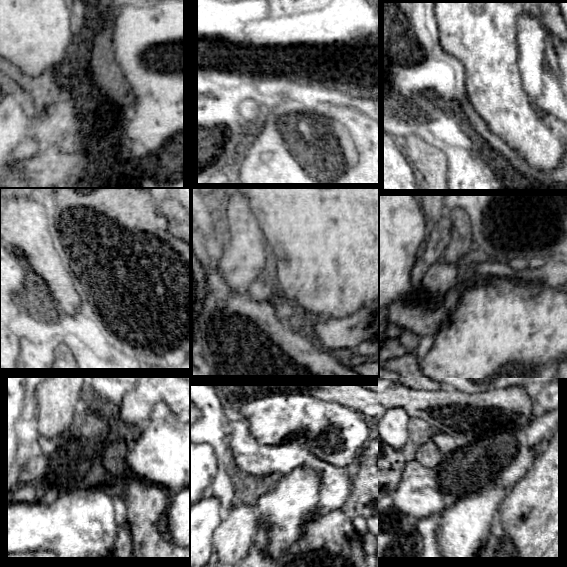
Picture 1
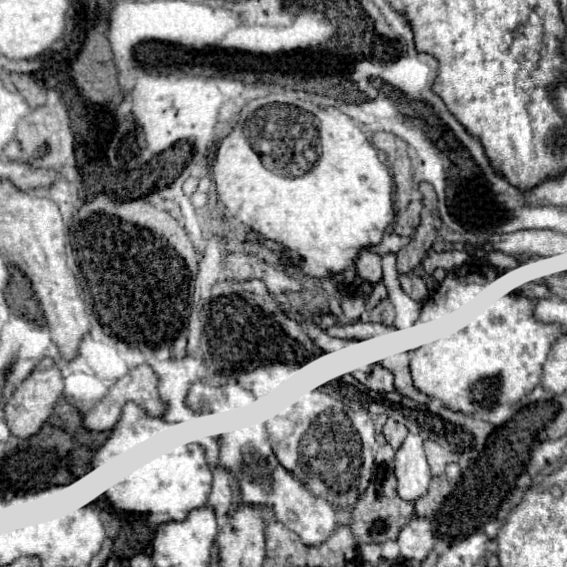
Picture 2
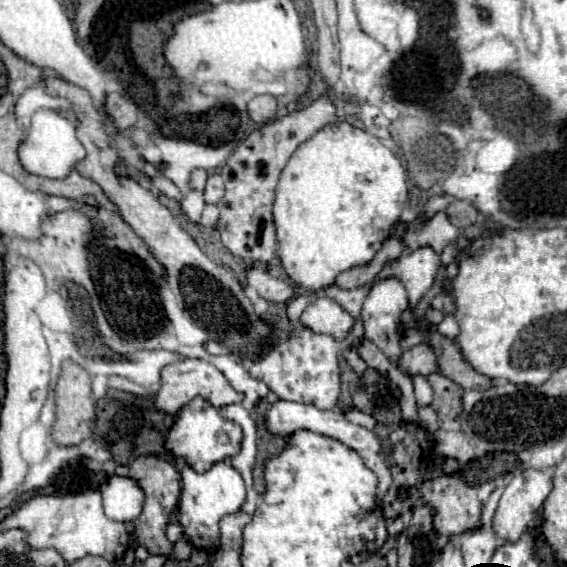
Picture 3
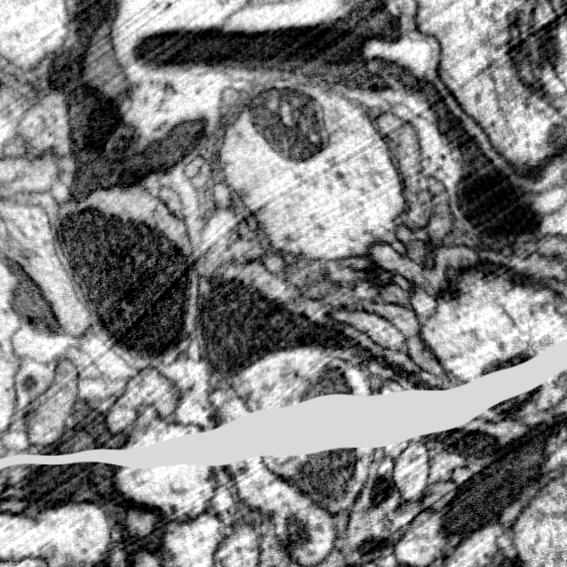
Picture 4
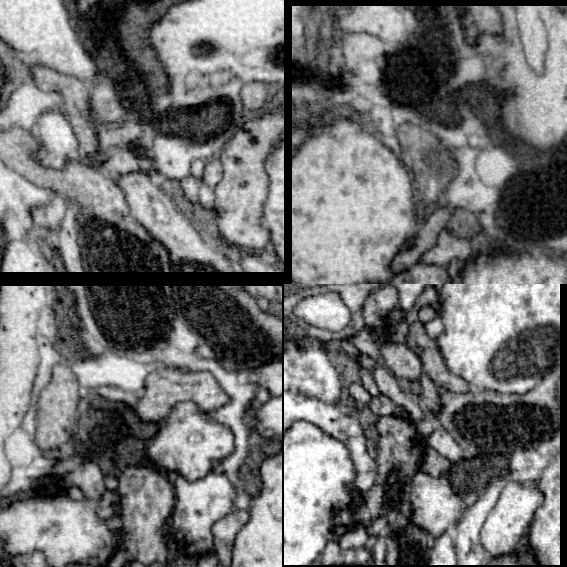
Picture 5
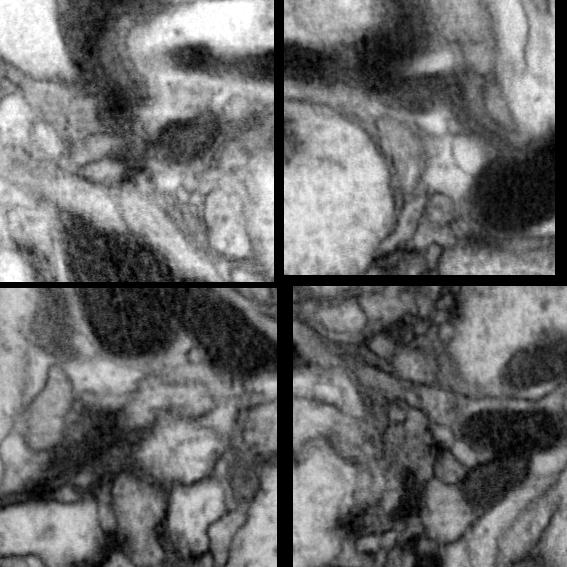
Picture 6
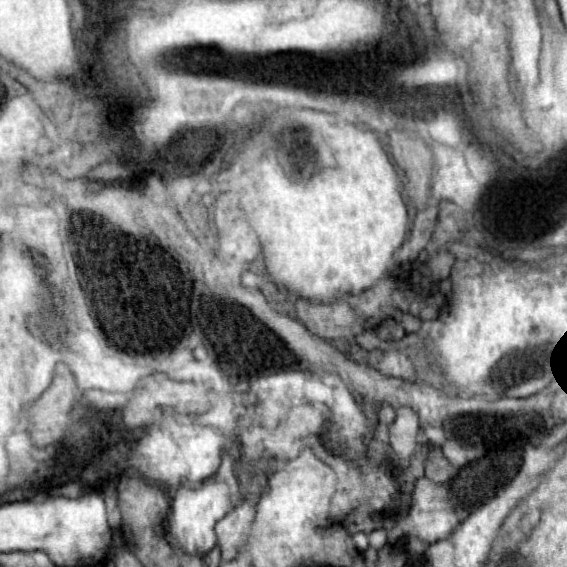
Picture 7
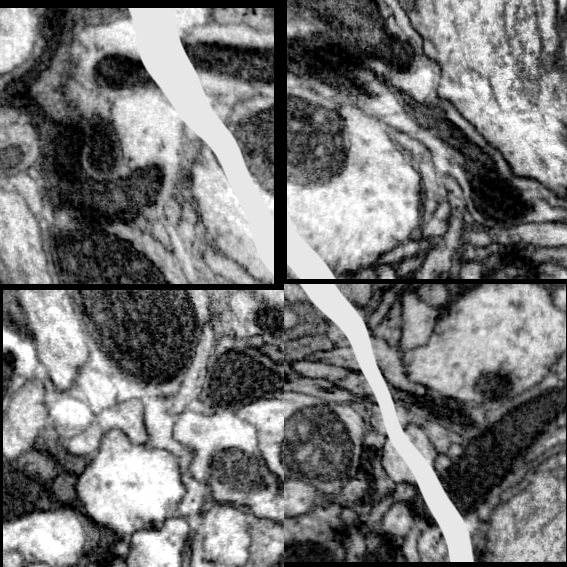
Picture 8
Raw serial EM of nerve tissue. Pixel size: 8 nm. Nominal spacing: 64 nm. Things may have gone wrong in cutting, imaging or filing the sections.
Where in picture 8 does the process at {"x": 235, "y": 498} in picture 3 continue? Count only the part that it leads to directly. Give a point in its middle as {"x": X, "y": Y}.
{"x": 154, "y": 560}

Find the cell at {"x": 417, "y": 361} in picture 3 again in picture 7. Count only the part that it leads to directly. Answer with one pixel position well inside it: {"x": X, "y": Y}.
{"x": 392, "y": 363}

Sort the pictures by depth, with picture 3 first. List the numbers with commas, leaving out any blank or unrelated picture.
3, 5, 6, 7, 1, 4, 2, 8

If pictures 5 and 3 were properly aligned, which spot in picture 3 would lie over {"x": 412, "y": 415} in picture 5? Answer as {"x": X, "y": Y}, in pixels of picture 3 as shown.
{"x": 421, "y": 422}

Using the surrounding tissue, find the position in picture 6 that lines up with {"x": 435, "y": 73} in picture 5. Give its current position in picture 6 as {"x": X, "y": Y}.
{"x": 414, "y": 59}

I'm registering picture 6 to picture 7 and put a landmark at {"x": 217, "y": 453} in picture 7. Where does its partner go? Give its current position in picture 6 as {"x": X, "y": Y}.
{"x": 210, "y": 457}

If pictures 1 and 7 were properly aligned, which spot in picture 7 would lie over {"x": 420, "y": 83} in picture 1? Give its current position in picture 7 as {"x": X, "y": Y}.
{"x": 410, "y": 81}

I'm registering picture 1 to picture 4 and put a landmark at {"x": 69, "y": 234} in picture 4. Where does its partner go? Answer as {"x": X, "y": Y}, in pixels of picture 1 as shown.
{"x": 69, "y": 229}

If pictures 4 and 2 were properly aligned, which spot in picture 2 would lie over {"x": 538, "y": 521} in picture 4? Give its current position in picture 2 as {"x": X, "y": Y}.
{"x": 529, "y": 529}

